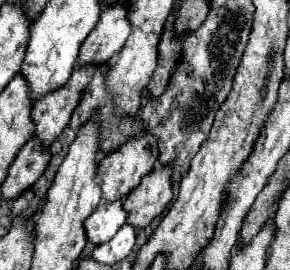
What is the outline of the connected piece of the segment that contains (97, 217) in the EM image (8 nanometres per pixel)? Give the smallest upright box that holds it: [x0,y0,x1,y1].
[84,200,126,246]

